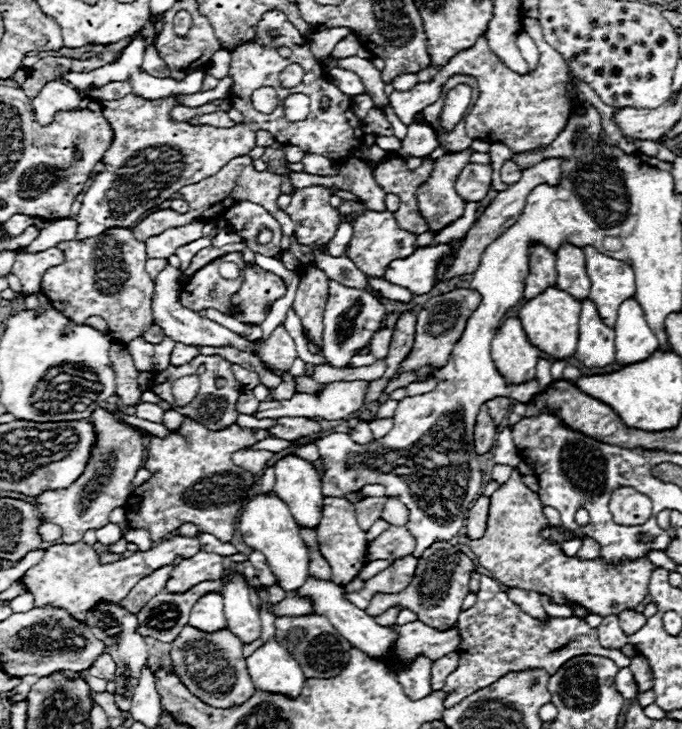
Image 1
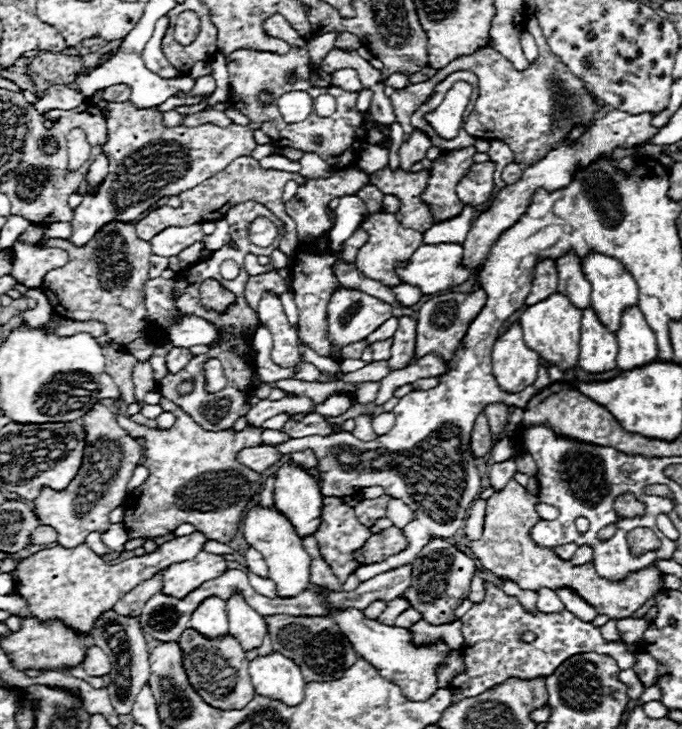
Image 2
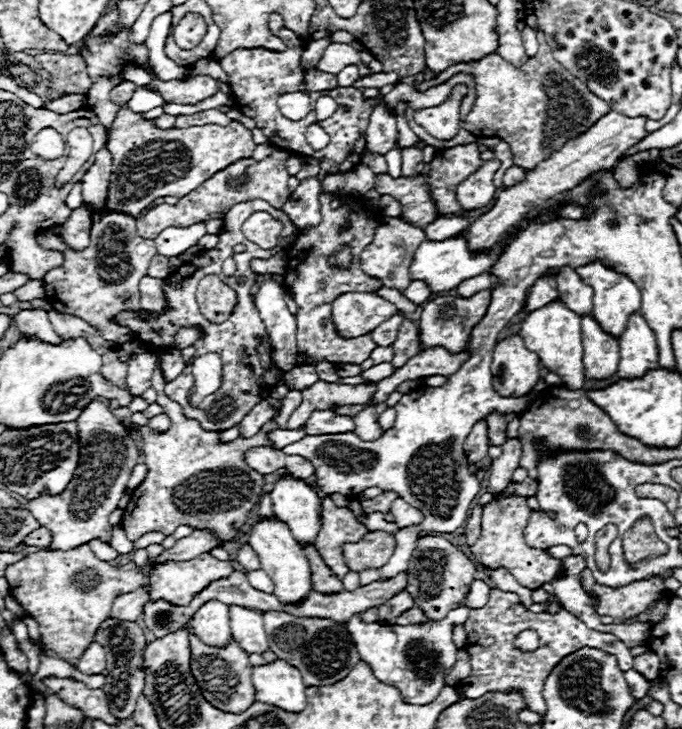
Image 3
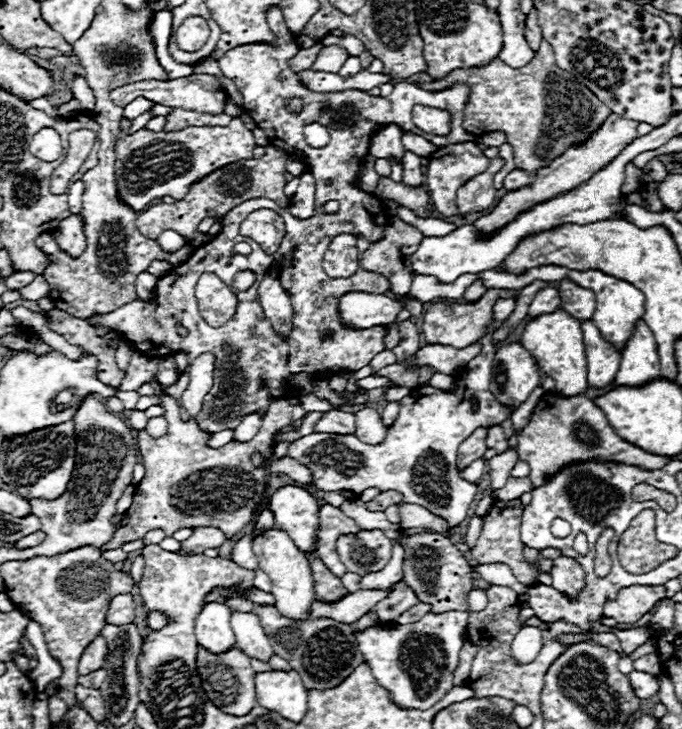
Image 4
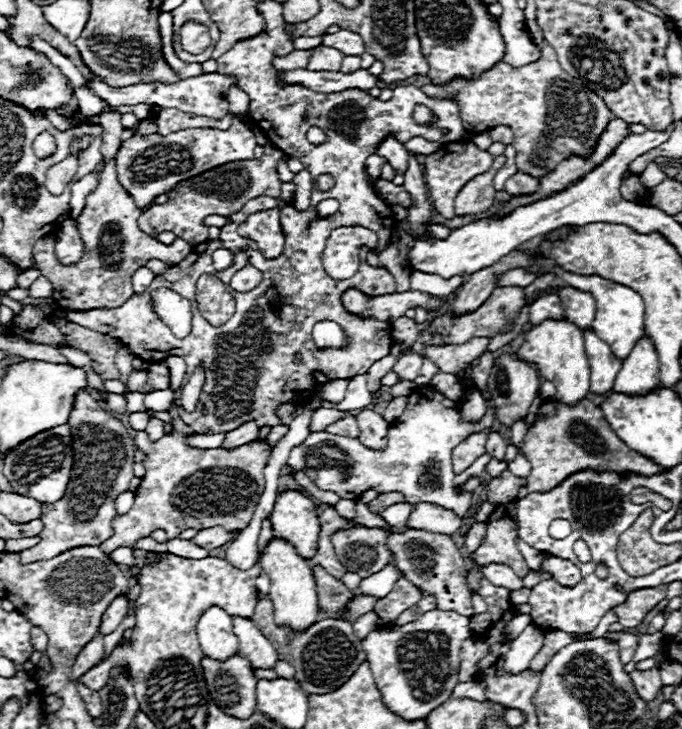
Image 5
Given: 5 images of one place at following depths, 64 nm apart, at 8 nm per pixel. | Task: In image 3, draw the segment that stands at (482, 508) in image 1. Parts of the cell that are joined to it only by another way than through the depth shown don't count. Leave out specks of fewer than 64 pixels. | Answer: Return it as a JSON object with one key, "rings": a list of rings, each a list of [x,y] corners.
{"rings":[[[474,506],[470,518],[466,520],[466,544],[468,546],[472,546],[480,538],[480,516],[482,516],[482,508]]]}

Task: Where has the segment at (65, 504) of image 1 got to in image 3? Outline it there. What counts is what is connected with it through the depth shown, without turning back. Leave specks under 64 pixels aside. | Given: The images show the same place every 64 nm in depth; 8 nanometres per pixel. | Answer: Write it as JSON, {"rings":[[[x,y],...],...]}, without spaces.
{"rings":[[[92,400],[82,410],[76,424],[80,436],[80,460],[68,488],[58,496],[46,494],[26,502],[26,508],[36,516],[40,526],[48,528],[52,534],[52,542],[46,550],[72,550],[94,538],[110,542],[112,526],[108,516],[118,508],[132,468],[140,462],[140,448],[104,402]]]}

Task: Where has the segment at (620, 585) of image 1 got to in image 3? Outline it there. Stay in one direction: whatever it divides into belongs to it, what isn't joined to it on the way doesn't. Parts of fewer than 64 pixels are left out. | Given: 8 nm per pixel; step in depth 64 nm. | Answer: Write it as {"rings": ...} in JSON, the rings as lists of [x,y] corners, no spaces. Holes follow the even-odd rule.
{"rings":[[[496,496],[482,514],[482,534],[480,540],[470,546],[474,558],[486,566],[486,568],[508,568],[510,574],[526,588],[534,590],[540,588],[544,582],[552,582],[556,574],[560,572],[562,564],[560,560],[548,556],[544,550],[534,550],[524,542],[524,526],[528,522],[530,508],[526,506],[526,498],[522,496],[512,496],[512,498],[502,498]],[[582,572],[582,584],[586,592],[594,592],[600,598],[596,612],[600,616],[612,616],[614,623],[623,623],[648,610],[648,606],[666,594],[662,580],[640,580],[626,588],[602,588],[594,582],[592,572]]]}

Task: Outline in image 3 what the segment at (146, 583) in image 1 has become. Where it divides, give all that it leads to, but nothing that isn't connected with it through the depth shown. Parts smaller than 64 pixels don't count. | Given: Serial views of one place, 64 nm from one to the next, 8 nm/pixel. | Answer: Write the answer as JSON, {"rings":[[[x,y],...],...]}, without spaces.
{"rings":[[[138,588],[130,594],[122,594],[114,600],[110,616],[116,620],[136,622],[138,616],[142,614],[142,608],[146,602],[148,602],[148,588]]]}

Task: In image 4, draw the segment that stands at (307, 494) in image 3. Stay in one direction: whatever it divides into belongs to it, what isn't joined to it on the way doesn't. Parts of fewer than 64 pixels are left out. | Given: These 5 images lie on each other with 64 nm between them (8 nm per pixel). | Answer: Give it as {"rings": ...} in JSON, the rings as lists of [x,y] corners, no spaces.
{"rings":[[[282,486],[270,498],[274,526],[288,532],[302,552],[316,550],[318,534],[318,500],[300,486]]]}

